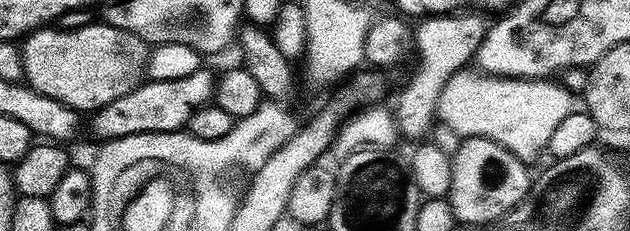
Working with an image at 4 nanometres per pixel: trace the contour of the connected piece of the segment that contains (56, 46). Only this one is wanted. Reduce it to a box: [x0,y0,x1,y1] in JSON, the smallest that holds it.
[19,22,150,114]

